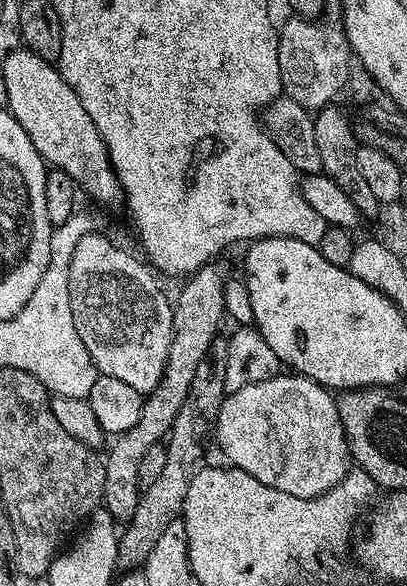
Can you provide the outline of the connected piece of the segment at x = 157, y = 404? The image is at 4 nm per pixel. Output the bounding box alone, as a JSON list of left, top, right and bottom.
[103,264,225,520]

